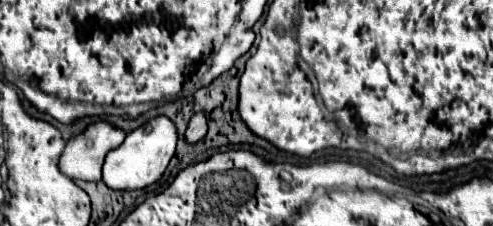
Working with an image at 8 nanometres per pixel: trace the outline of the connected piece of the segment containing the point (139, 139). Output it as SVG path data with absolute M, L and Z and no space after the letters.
M157 116L147 124L139 126L137 130L133 130L131 134L127 134L123 144L105 158L101 180L111 190L125 190L125 192L143 190L163 176L165 168L169 166L169 160L175 154L175 146L177 146L177 130L173 128L173 122L167 116Z

